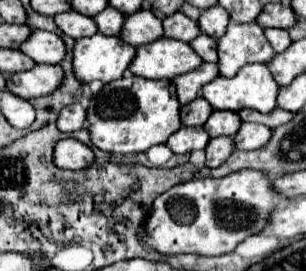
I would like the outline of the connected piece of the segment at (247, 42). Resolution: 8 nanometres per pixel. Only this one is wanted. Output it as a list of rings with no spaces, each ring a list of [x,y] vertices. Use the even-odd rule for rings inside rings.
[[[230,23],[226,35],[218,39],[218,65],[224,77],[234,77],[248,63],[268,63],[274,55],[258,23]]]

